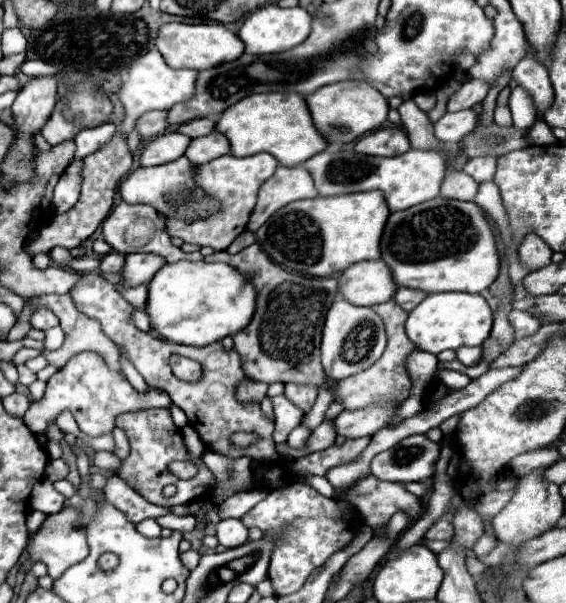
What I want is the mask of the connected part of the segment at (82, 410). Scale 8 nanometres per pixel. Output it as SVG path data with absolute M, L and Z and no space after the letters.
M84 351L74 355L56 375L50 377L46 395L42 401L34 401L30 409L24 415L24 423L32 433L42 433L48 427L50 419L56 419L60 411L68 409L72 411L78 427L82 433L90 437L112 433L114 419L120 413L126 411L140 411L140 409L152 409L152 407L170 407L172 399L162 391L148 387L144 393L134 391L134 387L128 383L124 375L118 375L116 371L110 371L106 367L106 361L100 355L94 355L94 351Z

